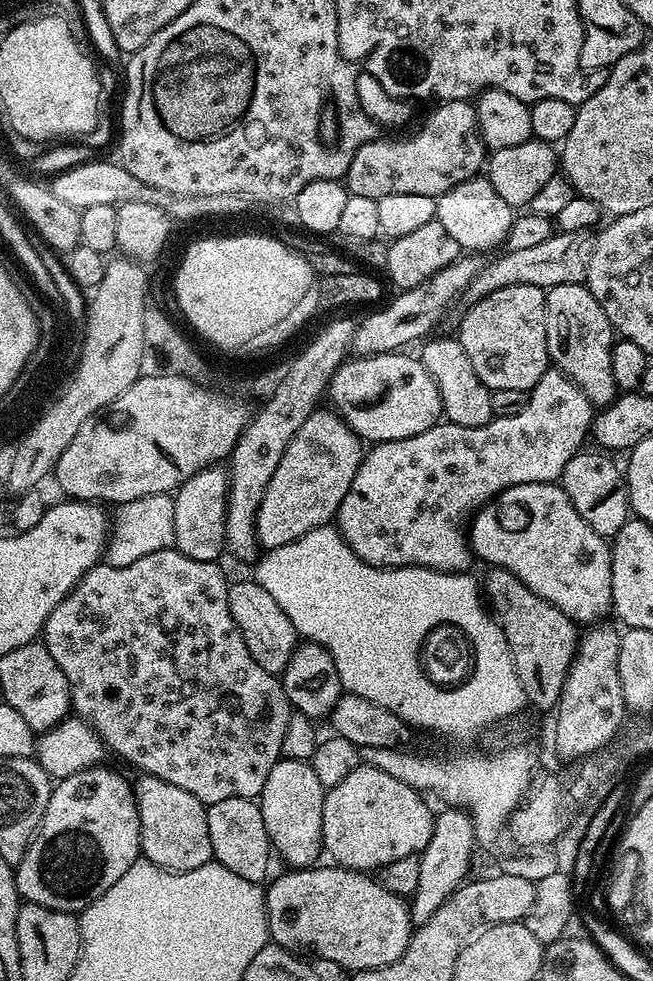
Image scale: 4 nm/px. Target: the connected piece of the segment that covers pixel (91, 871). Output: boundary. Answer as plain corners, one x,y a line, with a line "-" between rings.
97,766
57,781
46,806
39,831
28,844
23,858
15,865
16,891
27,903
76,914
84,911
118,882
134,861
140,858
141,822
135,789
130,780
128,782
108,766

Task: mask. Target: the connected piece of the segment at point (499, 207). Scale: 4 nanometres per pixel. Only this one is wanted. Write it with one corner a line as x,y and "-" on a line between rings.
477,174
472,179
446,190
436,202
436,218
442,222
450,238
458,242
461,250
472,254
488,254
491,248
505,243
508,231
514,219
514,210
502,198
498,198
498,190
483,175

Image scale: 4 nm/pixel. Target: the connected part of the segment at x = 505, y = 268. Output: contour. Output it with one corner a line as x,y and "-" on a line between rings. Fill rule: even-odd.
587,231
566,233
560,232
546,242
541,242
523,250
503,251
496,261
485,263
484,269
470,282
466,296
475,302
486,298
494,290
506,286
538,286
545,290
563,284
584,284
588,279
588,267
592,257
593,237

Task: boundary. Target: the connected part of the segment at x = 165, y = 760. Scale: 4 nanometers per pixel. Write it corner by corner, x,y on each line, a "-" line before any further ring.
174,547
154,550
154,554
146,554
146,558
138,558
138,562
130,562
130,566
115,568
107,562
95,564
82,579
58,602
58,606
50,614
44,624
42,643
48,649
50,658
58,662
58,670
66,674
66,682
70,686
72,708
79,719
86,721
98,734
109,753
121,756
128,764
141,768
141,773
162,778
162,782
170,782
170,786
179,786
186,794
194,794
205,804
222,802
225,798
246,798
256,800
262,786
266,786
266,778
270,770
281,759
282,738
286,735
286,722
294,711
289,704
284,685
273,673
262,670
258,662
250,654
228,605
229,577
224,577
220,564
210,561
194,561
185,554
177,552

